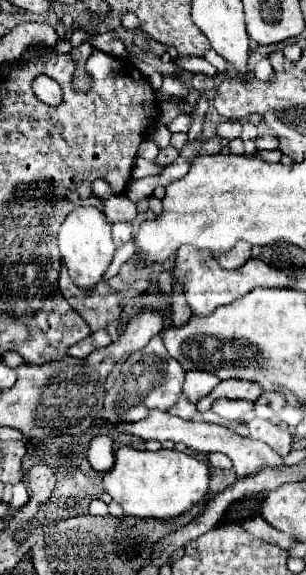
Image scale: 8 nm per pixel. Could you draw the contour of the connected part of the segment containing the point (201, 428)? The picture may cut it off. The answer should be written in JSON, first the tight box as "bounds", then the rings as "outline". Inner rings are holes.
{"bounds":[114,409,282,477],"outline":[[[152,409],[148,413],[146,419],[138,421],[138,423],[116,423],[114,425],[118,431],[122,433],[130,433],[130,435],[136,435],[140,439],[156,439],[156,441],[174,441],[174,443],[184,443],[186,447],[190,447],[192,451],[196,453],[214,453],[214,451],[220,451],[224,455],[228,455],[234,463],[234,471],[238,477],[246,477],[248,473],[254,473],[258,467],[272,467],[272,465],[282,465],[282,457],[272,451],[266,443],[262,441],[254,441],[250,437],[242,437],[238,433],[234,433],[232,429],[228,427],[222,427],[222,425],[216,425],[216,423],[196,423],[196,421],[184,421],[176,415],[170,415],[170,413],[162,413],[162,411],[156,411]]]}

